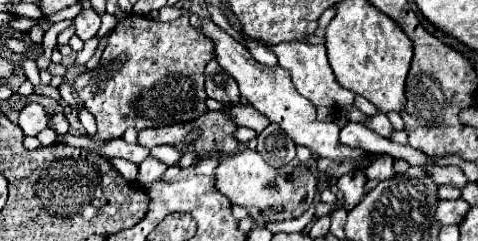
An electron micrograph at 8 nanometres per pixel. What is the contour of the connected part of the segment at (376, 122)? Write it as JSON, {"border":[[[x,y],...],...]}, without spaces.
{"border":[[[375,114],[375,116],[371,116],[371,122],[369,122],[367,126],[371,126],[371,130],[379,132],[383,138],[389,138],[389,136],[395,132],[395,128],[391,126],[391,122],[389,122],[389,118],[387,118],[385,114]]]}

